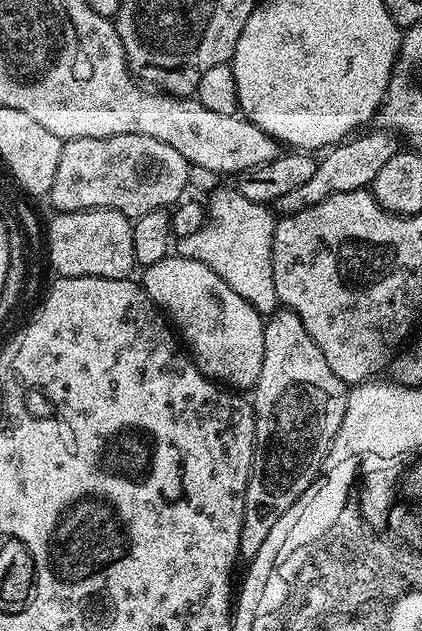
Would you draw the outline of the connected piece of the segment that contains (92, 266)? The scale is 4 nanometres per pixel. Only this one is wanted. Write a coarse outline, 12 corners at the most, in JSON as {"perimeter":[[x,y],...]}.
{"perimeter":[[117,210],[51,215],[61,278],[137,269],[133,219]]}

